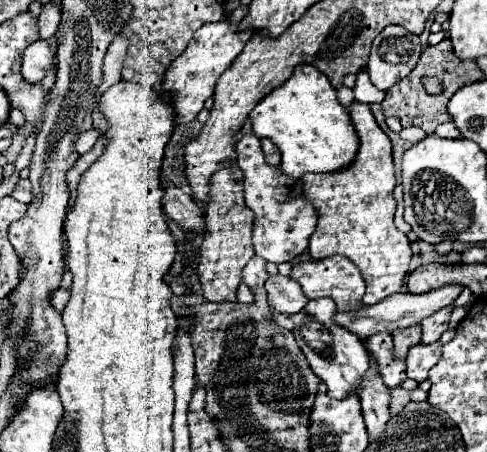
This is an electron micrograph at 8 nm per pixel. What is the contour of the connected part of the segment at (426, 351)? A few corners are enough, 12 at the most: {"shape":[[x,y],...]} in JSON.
{"shape":[[442,342],[416,344],[406,364],[408,378],[428,378],[438,364]]}

